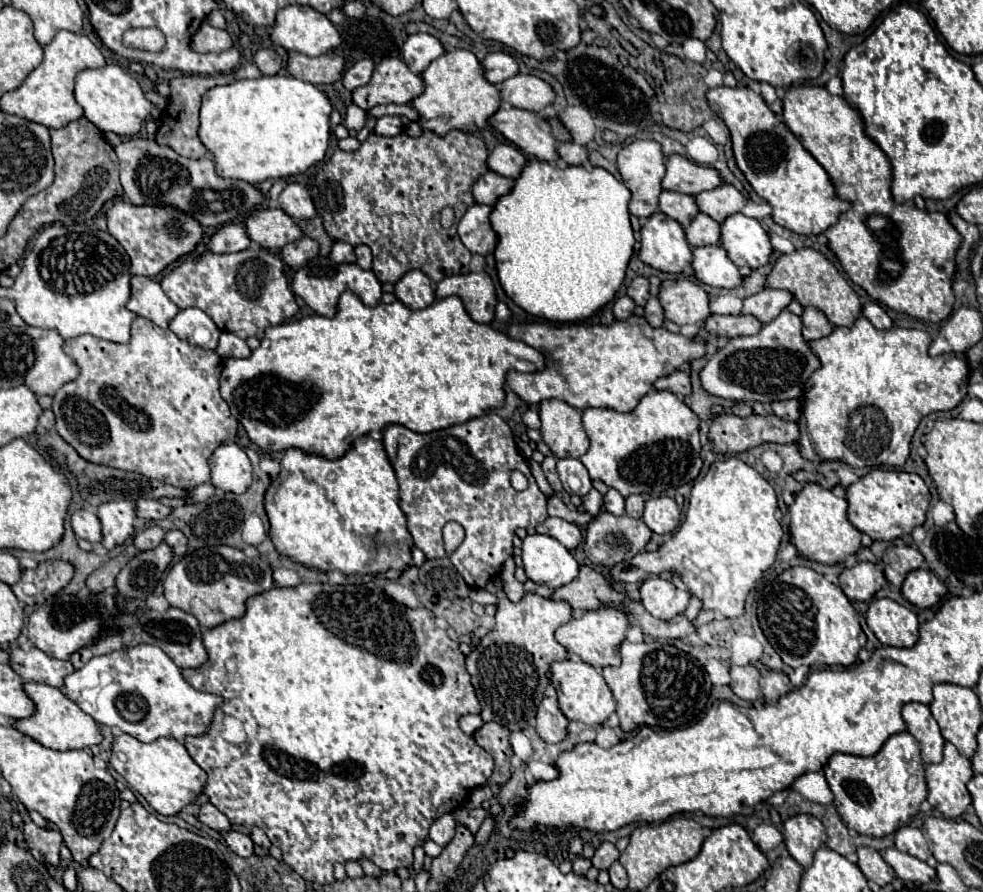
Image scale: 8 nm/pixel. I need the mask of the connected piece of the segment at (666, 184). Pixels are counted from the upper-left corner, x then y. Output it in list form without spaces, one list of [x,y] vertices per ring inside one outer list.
[[[671,154],[665,162],[665,168],[667,172],[661,180],[663,190],[673,190],[673,192],[695,196],[699,192],[713,190],[719,184],[723,184],[717,170],[709,166],[697,166],[695,162],[683,158],[681,154]]]

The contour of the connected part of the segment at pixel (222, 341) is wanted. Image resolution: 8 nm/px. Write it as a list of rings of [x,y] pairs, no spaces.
[[[221,332],[219,336],[219,344],[215,348],[215,352],[227,360],[227,358],[245,358],[251,354],[251,348],[247,346],[247,342],[231,332]]]

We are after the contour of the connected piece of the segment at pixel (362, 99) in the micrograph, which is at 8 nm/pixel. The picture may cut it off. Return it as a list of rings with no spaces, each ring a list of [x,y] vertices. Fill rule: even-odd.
[[[385,58],[375,66],[369,84],[353,90],[353,102],[363,110],[391,102],[409,104],[421,90],[419,74],[413,74],[401,58]]]

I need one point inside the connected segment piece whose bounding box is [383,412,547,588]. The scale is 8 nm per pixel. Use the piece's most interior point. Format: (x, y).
(461, 473)

